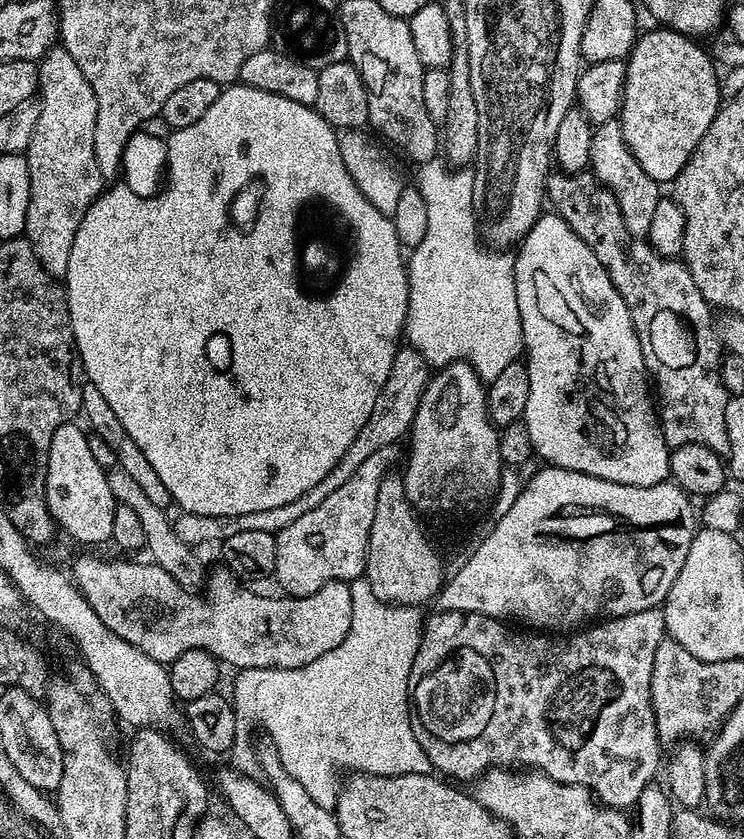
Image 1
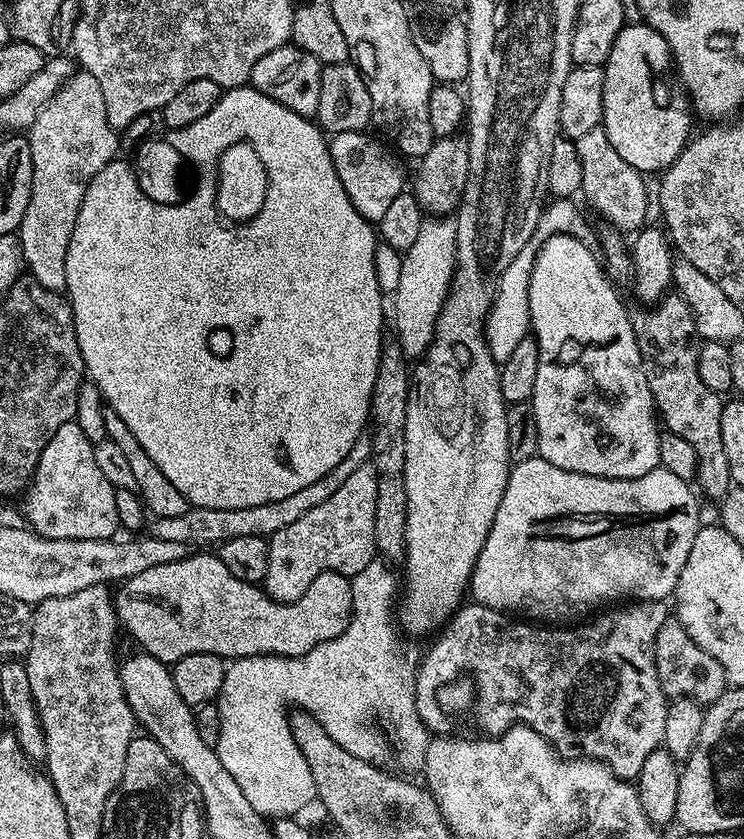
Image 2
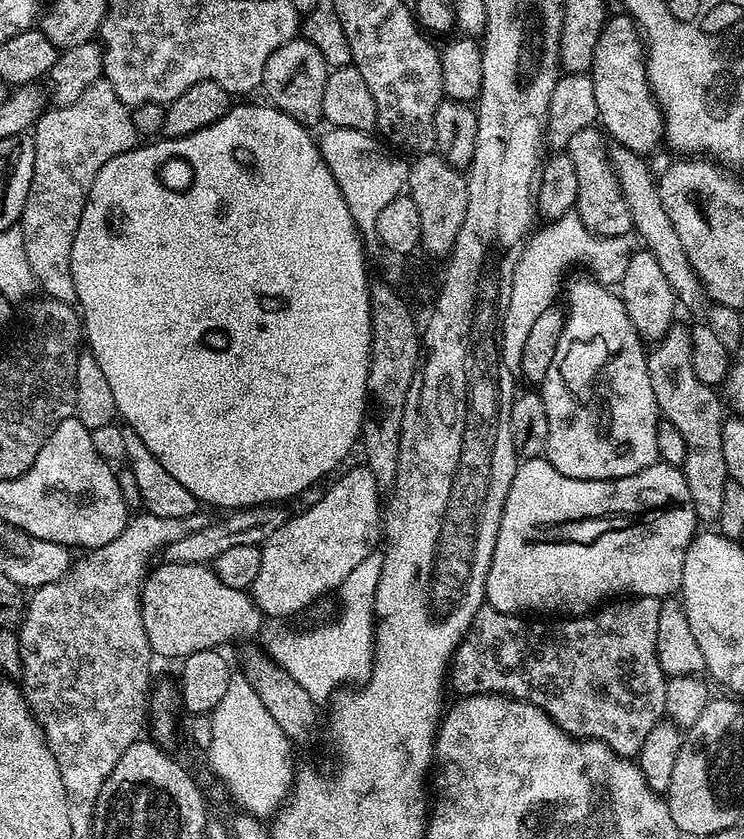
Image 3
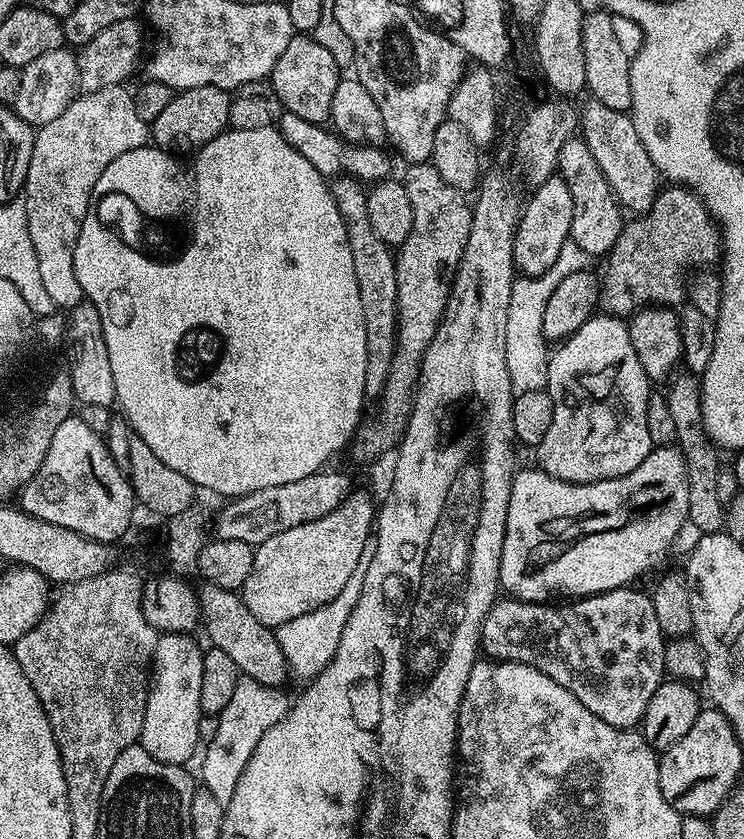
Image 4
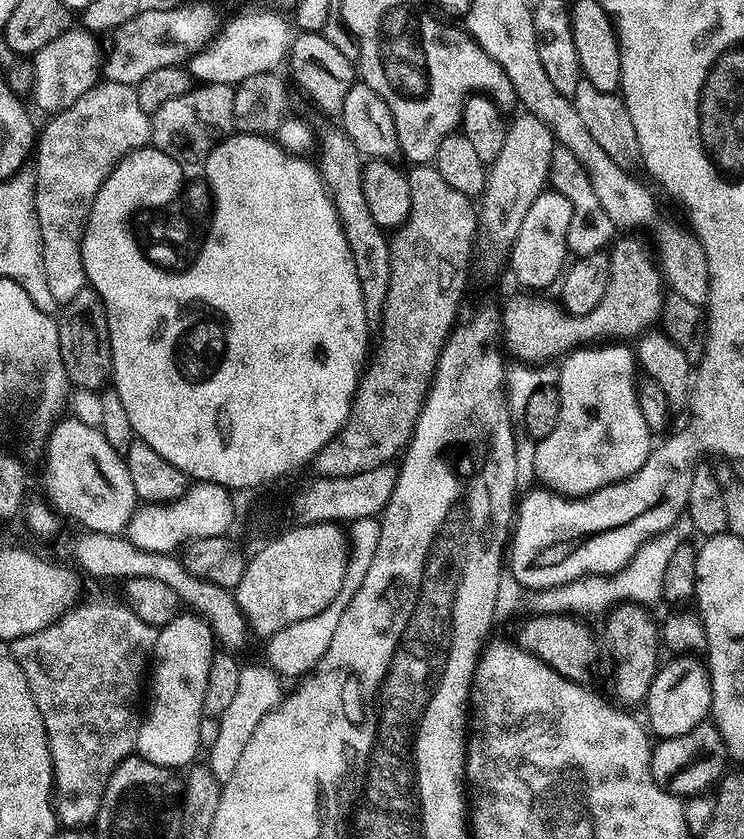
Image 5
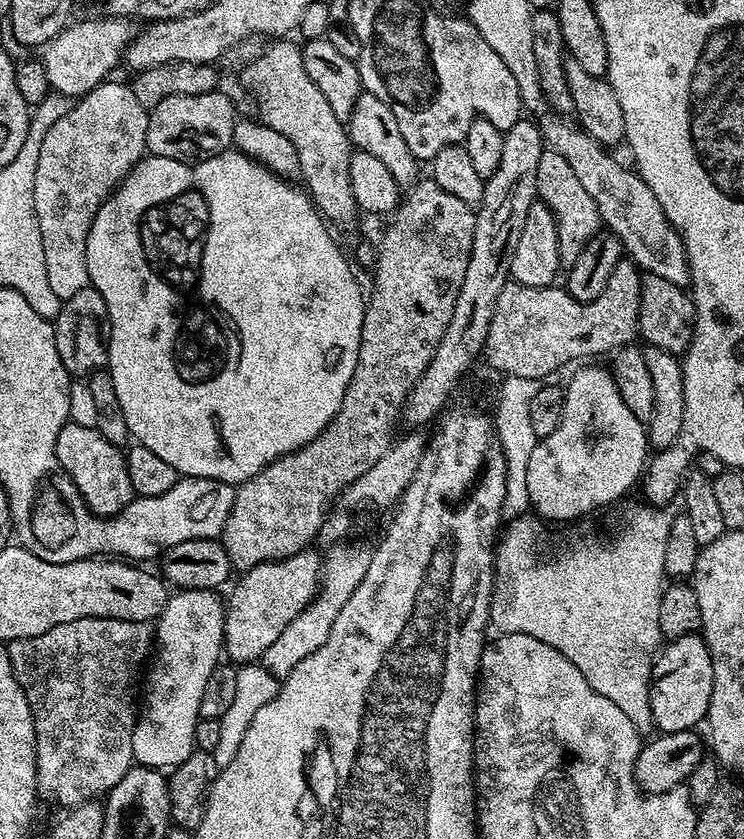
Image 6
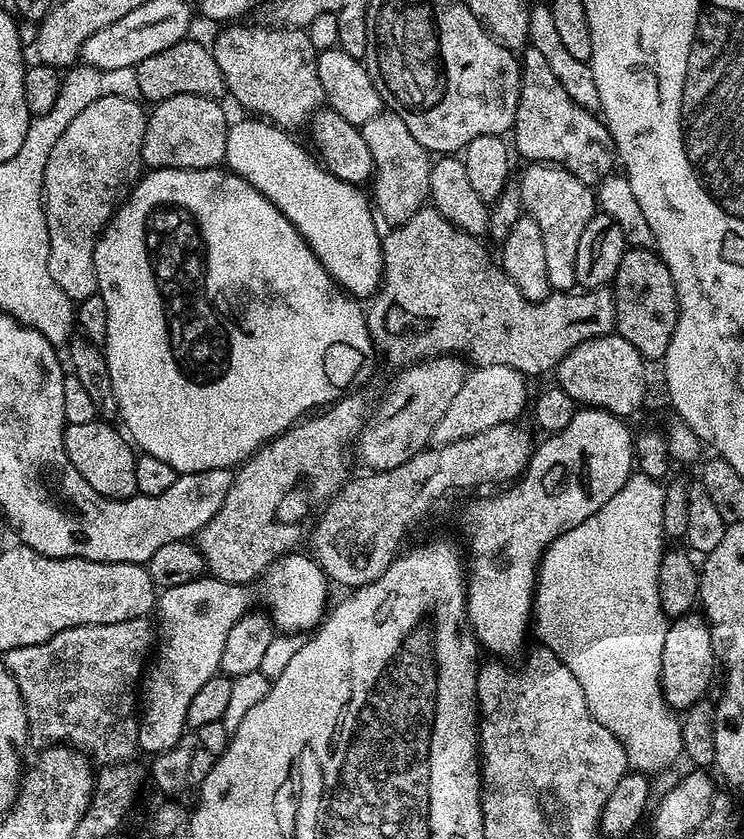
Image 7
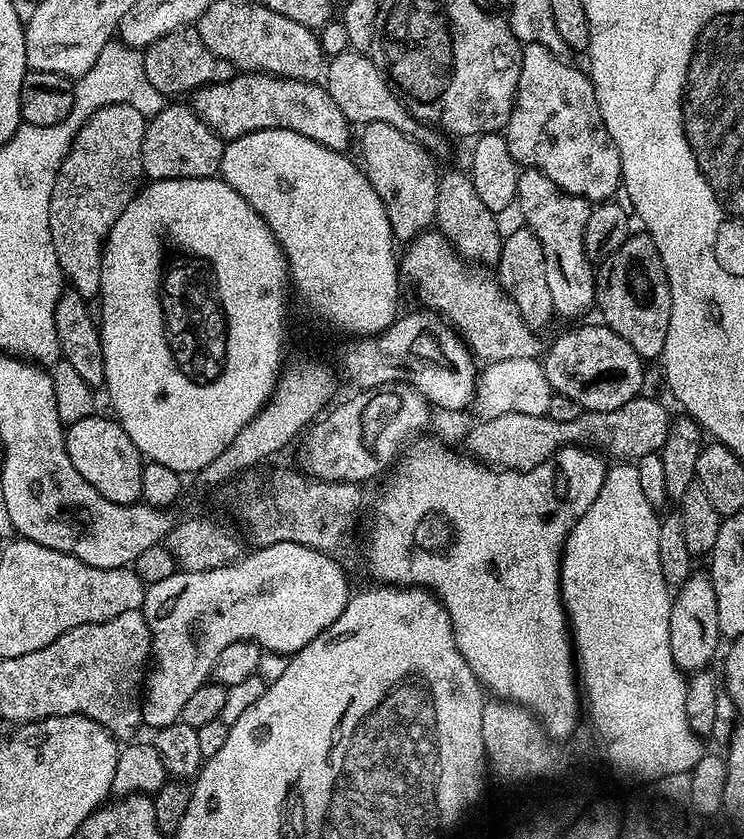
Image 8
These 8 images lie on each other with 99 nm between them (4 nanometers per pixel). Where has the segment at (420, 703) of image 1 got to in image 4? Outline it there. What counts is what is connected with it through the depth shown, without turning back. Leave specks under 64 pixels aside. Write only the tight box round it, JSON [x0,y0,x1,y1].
[479,587,666,730]

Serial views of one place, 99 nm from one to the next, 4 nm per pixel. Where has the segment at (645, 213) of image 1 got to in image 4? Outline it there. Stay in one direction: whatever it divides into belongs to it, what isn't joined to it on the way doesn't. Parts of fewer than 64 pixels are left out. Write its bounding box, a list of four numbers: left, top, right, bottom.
[558,138,626,257]

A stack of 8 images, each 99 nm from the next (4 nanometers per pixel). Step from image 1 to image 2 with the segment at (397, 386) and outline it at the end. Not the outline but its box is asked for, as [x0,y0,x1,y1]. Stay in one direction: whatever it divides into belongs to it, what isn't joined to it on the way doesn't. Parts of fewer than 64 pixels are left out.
[151,434,372,546]

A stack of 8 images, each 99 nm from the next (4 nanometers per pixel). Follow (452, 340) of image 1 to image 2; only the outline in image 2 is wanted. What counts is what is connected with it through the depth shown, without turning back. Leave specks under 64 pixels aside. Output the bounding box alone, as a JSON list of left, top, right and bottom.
[396,202,564,362]

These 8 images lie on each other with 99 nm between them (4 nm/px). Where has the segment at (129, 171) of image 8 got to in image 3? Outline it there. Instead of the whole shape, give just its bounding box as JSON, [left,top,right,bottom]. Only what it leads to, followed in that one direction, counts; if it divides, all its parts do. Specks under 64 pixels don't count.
[18,78,138,305]

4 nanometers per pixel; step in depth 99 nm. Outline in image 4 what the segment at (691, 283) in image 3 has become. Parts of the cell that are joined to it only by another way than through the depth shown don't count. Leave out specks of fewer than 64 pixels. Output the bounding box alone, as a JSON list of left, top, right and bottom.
[580,99,658,214]

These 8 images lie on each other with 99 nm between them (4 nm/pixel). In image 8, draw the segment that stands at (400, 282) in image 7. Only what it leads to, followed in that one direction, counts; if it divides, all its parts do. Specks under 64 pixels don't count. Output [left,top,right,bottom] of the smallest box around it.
[398,230,542,362]

